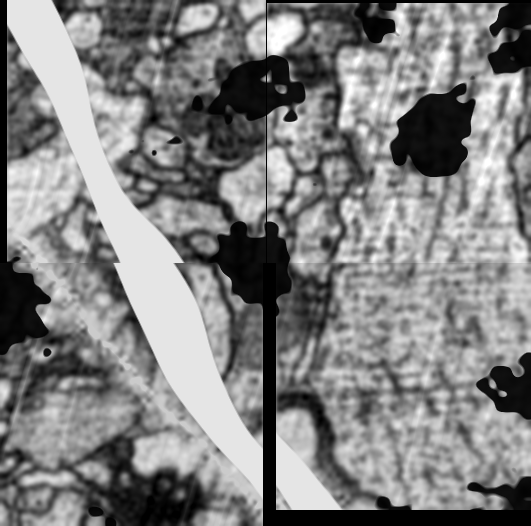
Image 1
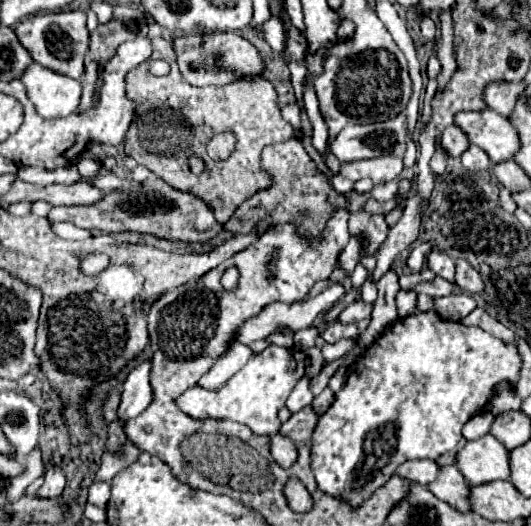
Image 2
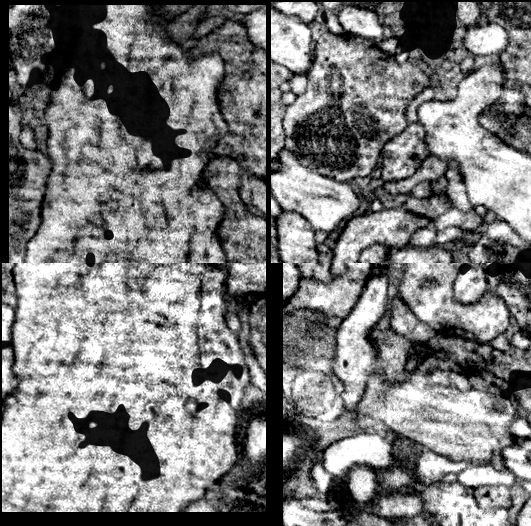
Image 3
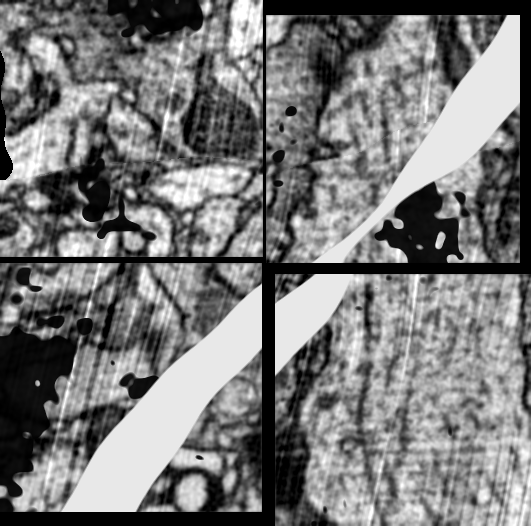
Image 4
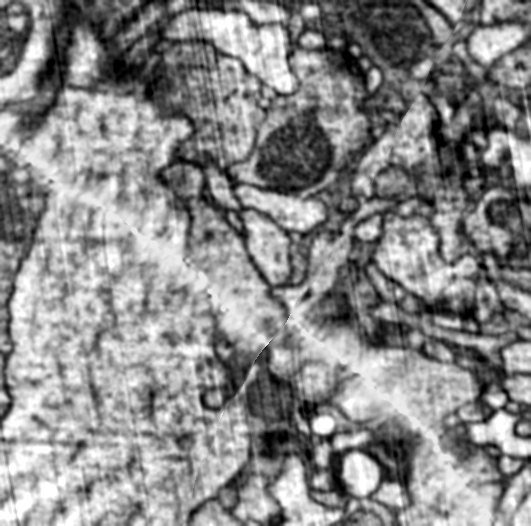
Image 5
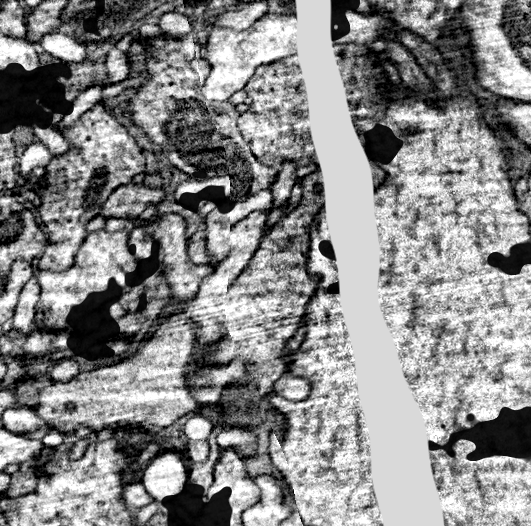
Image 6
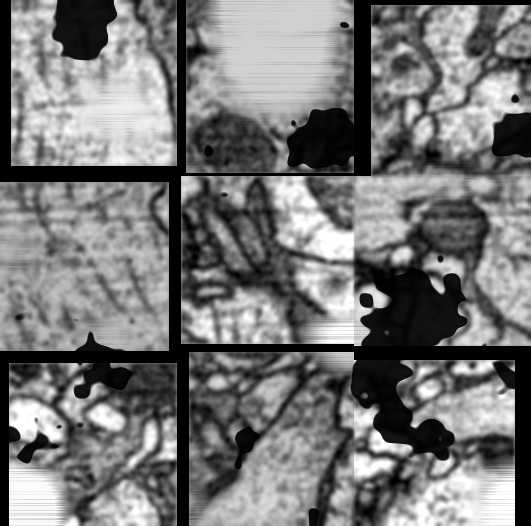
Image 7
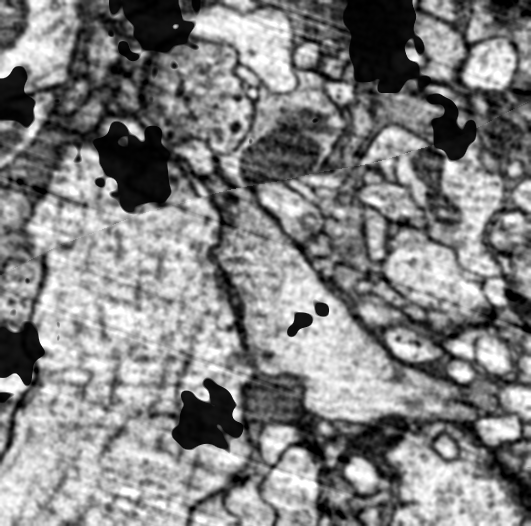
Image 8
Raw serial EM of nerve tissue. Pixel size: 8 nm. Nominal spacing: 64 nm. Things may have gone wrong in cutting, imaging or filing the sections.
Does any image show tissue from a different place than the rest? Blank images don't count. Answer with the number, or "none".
2

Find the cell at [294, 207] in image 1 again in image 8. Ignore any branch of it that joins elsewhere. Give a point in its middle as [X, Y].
[202, 160]

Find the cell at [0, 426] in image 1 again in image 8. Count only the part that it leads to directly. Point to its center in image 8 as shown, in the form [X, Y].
[491, 431]

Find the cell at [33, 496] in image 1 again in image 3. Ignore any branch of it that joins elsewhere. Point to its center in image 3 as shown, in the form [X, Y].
[489, 497]

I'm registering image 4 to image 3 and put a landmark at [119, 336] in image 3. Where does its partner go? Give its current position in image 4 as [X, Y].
[421, 376]

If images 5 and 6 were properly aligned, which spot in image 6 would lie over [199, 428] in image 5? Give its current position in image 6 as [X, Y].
[310, 420]

